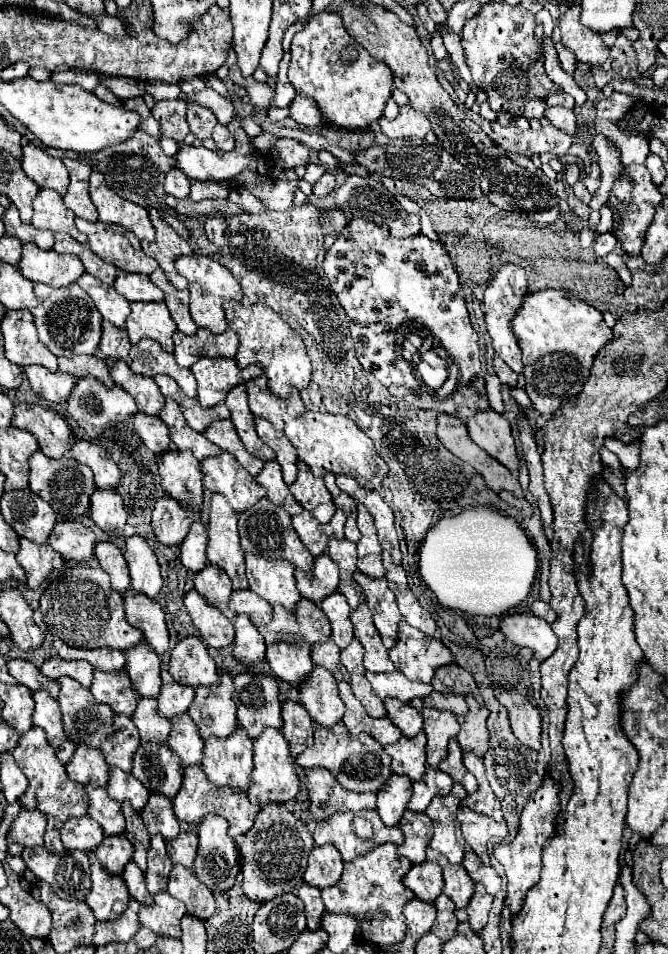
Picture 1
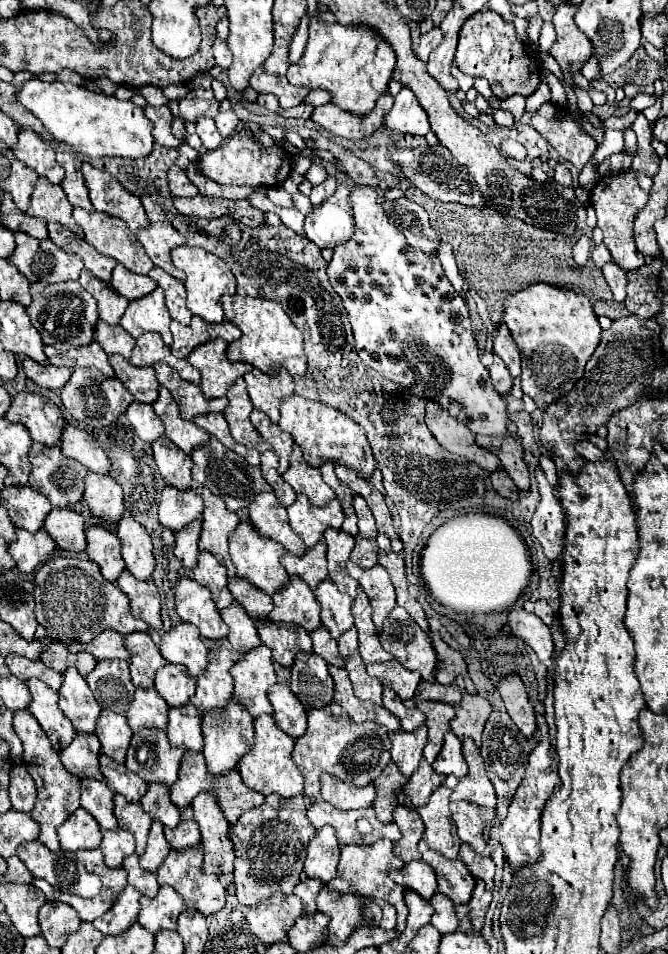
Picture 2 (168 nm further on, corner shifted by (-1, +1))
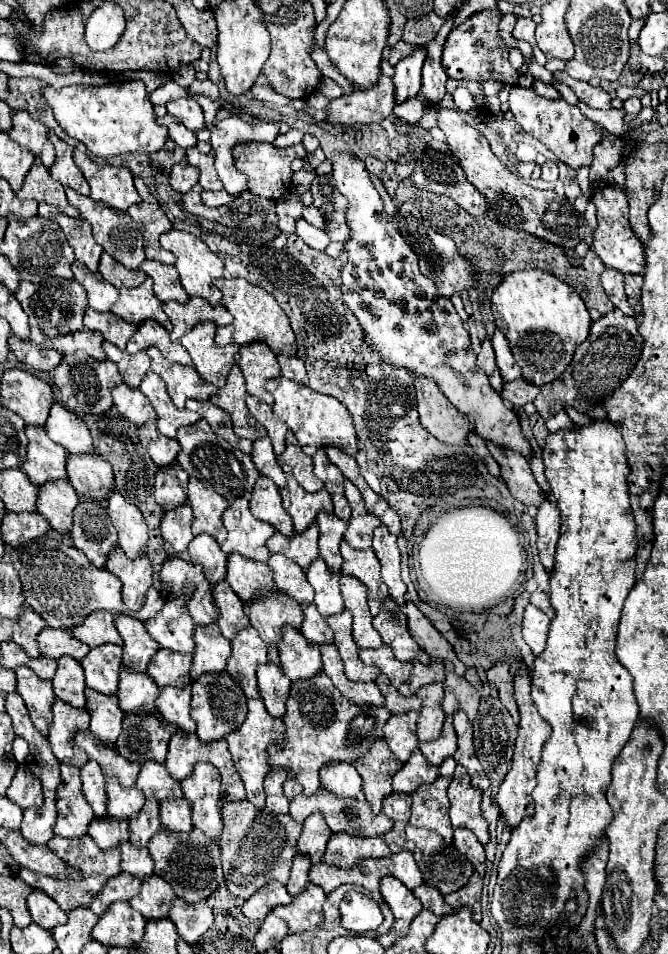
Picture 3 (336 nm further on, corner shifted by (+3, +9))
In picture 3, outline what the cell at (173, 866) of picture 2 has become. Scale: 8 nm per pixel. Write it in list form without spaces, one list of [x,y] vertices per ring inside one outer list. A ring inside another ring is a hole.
[[[163,828],[157,836],[153,836],[153,840],[149,840],[147,848],[155,862],[155,874],[173,884],[177,898],[197,902],[209,898],[217,890],[221,880],[219,844],[209,840],[201,830],[193,828],[191,832],[169,832],[169,828]]]

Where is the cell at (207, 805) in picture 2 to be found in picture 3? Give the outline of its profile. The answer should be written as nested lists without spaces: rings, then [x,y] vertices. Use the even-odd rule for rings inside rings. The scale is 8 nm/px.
[[[199,762],[193,766],[191,776],[181,782],[183,796],[191,802],[193,826],[203,830],[211,840],[219,840],[223,820],[221,820],[221,782],[219,772],[209,762]]]

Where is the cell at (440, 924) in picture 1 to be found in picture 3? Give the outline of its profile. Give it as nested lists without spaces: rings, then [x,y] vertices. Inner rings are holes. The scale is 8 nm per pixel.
[[[423,884],[423,886],[415,888],[415,890],[413,890],[413,894],[421,900],[423,908],[431,910],[435,916],[445,916],[445,914],[453,912],[453,908],[443,900],[443,894],[441,894],[441,892],[437,892],[437,888],[433,888],[433,886]]]

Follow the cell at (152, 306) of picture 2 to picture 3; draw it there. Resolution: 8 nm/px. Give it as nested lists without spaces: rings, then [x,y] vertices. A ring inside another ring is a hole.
[[[149,278],[141,286],[119,290],[119,300],[111,308],[111,312],[131,324],[141,324],[143,320],[151,318],[151,320],[157,320],[159,324],[163,324],[165,328],[171,326],[169,318],[165,316],[165,312],[161,308],[161,302],[153,294],[153,280],[149,280]]]

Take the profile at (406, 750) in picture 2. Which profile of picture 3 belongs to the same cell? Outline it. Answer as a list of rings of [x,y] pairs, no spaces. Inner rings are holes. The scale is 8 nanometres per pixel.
[[[403,712],[403,714],[391,714],[383,728],[383,738],[393,750],[393,754],[407,762],[411,752],[419,746],[419,740],[415,736],[415,724],[417,724],[419,712]]]

